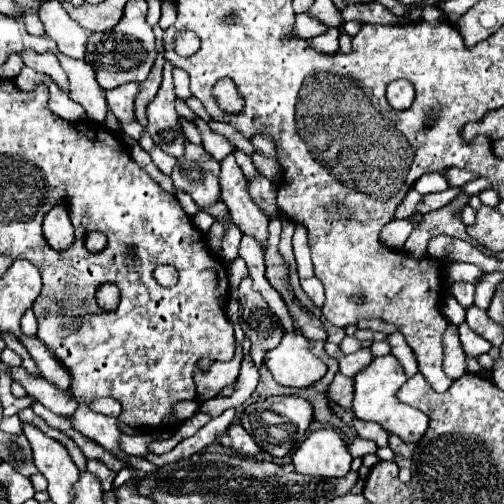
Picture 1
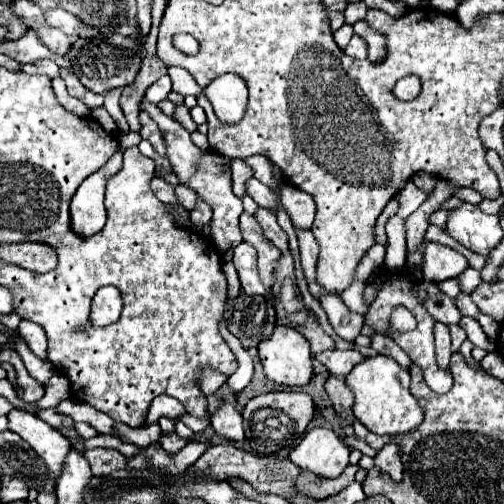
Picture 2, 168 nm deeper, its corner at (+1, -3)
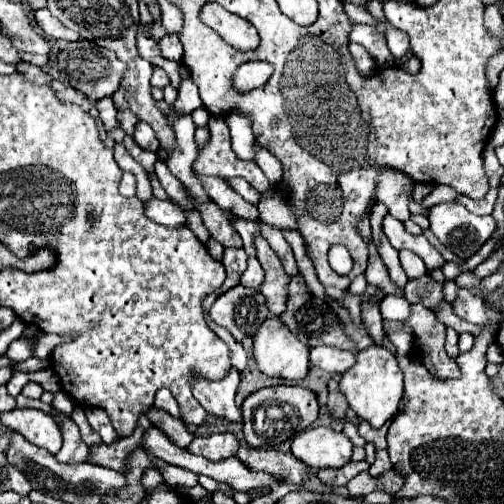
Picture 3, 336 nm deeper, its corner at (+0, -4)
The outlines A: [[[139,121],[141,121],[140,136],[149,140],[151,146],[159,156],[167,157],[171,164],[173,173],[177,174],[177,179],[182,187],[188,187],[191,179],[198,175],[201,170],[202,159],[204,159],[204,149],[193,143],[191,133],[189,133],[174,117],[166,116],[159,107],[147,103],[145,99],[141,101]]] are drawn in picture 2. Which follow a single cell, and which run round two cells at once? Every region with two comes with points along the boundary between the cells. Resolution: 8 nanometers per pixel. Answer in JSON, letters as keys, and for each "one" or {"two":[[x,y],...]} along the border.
{"A":{"two":[[140,111],[146,111],[158,126],[166,145],[167,156]]}}

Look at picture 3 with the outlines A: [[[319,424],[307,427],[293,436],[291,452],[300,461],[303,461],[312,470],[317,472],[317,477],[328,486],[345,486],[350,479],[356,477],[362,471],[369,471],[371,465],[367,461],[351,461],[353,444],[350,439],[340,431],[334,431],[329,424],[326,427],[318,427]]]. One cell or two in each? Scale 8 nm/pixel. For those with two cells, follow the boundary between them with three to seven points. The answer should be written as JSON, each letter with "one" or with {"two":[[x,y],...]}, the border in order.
{"A":{"two":[[350,461],[348,460],[341,466],[319,468],[316,471]]}}

